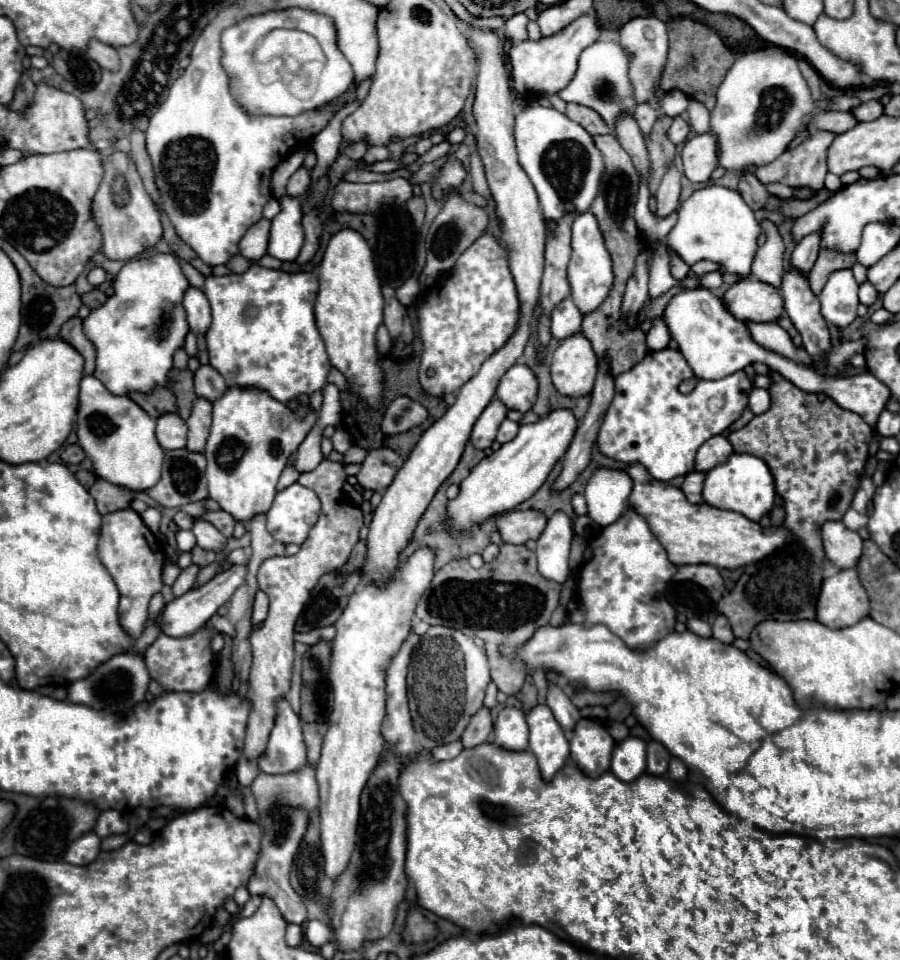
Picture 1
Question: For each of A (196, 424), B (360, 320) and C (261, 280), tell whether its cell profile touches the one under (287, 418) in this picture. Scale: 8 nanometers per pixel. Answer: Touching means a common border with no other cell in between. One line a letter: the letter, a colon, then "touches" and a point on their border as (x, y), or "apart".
A: touches (208, 427)
B: apart
C: touches (260, 388)

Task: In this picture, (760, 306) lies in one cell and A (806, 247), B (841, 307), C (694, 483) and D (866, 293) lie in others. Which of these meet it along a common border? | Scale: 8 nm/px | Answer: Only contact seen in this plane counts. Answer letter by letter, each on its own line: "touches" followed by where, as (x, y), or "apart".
A: apart
B: apart
C: apart
D: apart

